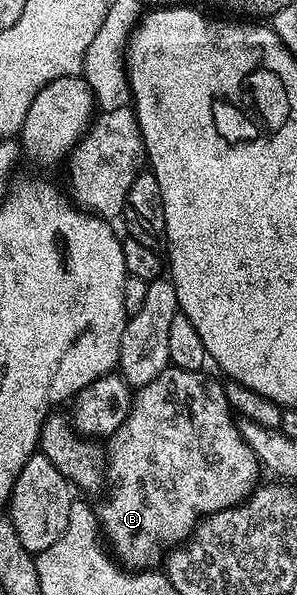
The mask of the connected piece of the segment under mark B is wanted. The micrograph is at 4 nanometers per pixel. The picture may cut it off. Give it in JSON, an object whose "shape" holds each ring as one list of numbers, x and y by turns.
{"shape":[[172,364,166,366,163,372,159,372,159,376,155,376,155,380,151,380,151,384,140,387,134,393,133,407,129,409,127,420,123,420,123,424,119,424,117,431,109,435,107,439,107,491,109,490,109,495,102,500,101,506,96,507,97,519,101,521,101,532,108,549,127,570,140,572,160,567,167,551,184,543,202,518,217,513,221,509,240,505,258,485,257,457,255,452,251,452,247,440,243,440,238,419,229,408,224,385,220,381,217,383,215,379,208,378,207,375,205,370,184,370]]}

